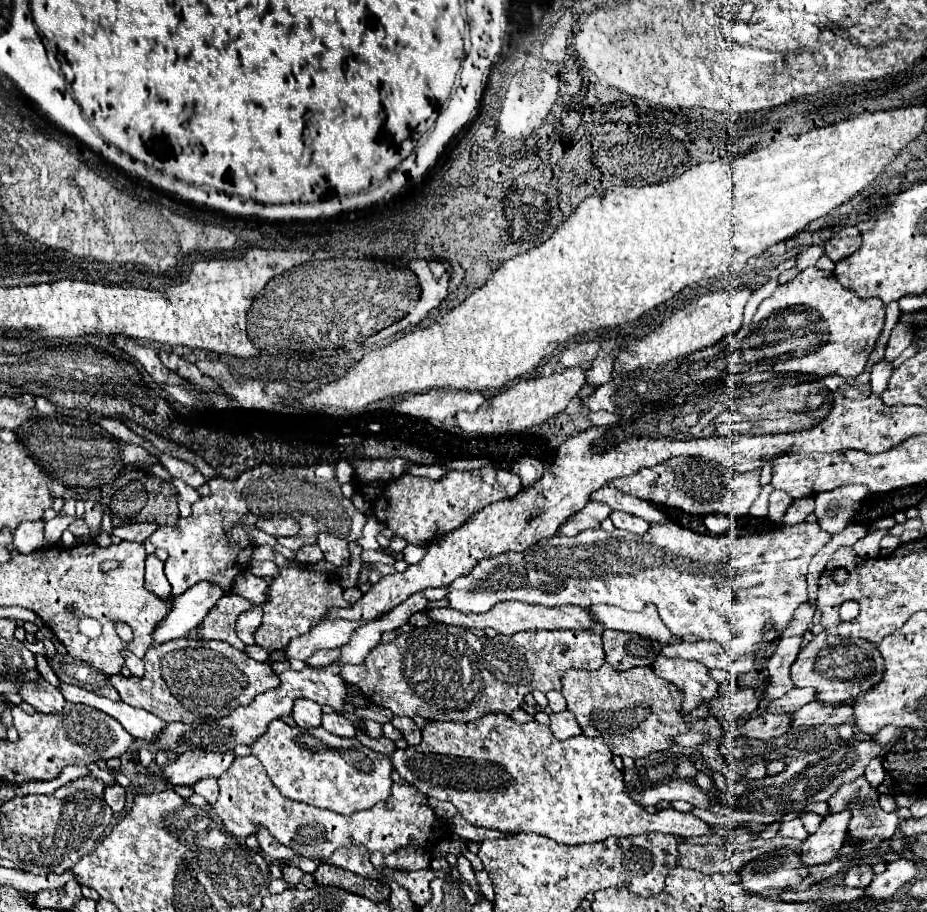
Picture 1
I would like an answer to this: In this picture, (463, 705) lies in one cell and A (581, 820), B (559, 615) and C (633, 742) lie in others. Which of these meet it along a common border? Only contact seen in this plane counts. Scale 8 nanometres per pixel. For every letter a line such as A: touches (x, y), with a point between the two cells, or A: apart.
A: touches (471, 720)
B: touches (547, 630)
C: touches (577, 669)

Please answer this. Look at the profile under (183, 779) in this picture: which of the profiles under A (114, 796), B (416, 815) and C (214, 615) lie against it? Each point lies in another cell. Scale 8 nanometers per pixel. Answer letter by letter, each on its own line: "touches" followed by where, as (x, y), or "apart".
A: apart
B: touches (227, 768)
C: apart

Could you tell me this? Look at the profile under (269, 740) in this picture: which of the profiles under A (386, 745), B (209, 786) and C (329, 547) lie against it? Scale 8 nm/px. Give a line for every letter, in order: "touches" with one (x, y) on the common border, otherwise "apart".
A: touches (370, 747)
B: apart
C: apart

